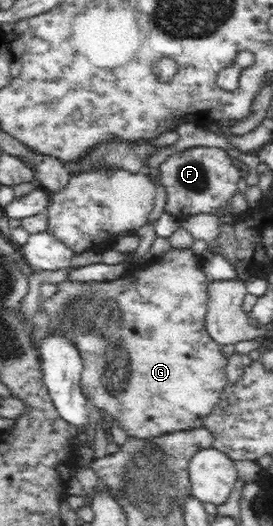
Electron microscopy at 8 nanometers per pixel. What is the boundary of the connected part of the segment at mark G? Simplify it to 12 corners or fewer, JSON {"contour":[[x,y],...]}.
{"contour":[[169,250],[64,280],[45,336],[129,438],[199,428],[228,384],[207,276]]}

